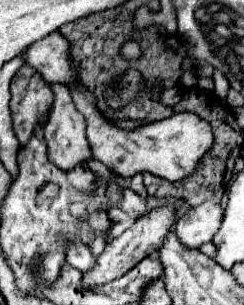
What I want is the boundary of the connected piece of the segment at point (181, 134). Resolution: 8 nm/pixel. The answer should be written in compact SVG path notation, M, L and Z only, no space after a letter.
M79 85L77 89L71 89L71 95L77 109L87 119L87 139L91 143L93 157L101 161L111 173L117 173L123 179L131 179L133 175L147 171L175 183L193 175L201 157L213 147L211 125L195 113L173 113L171 117L149 123L137 131L121 131L99 113L93 95L89 95L85 87Z

